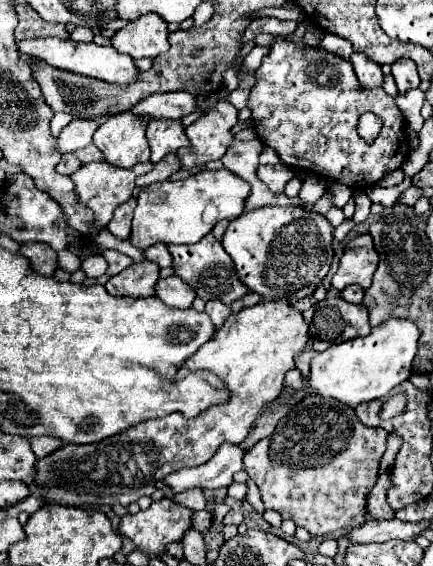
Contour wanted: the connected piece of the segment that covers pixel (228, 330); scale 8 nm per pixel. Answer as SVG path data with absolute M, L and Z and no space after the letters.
M260 300L252 308L242 308L240 312L230 314L224 326L218 328L214 338L210 338L196 354L192 354L176 374L176 380L180 380L200 368L214 372L220 380L224 380L224 384L232 392L232 398L228 404L210 406L194 420L186 420L180 414L170 414L164 418L140 422L138 426L132 426L122 434L110 436L100 444L88 444L88 446L64 444L54 454L36 462L36 476L34 476L32 488L40 488L46 496L46 502L56 502L64 506L102 506L102 504L128 506L132 502L138 502L138 498L142 496L150 496L156 484L164 480L168 474L208 462L216 454L218 446L224 442L230 442L230 444L242 442L250 434L264 406L280 396L284 388L284 374L294 368L294 358L304 350L308 338L310 338L310 330L300 310L296 310L290 302L284 302L284 300Z

